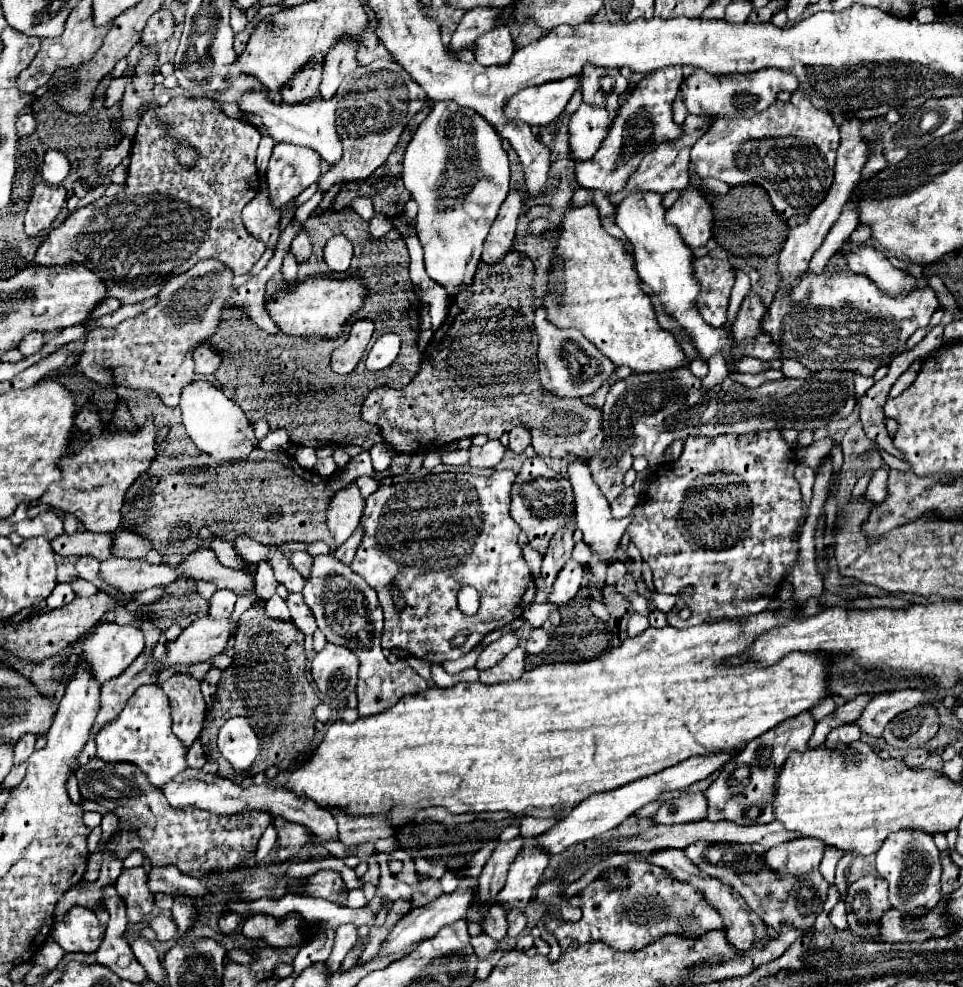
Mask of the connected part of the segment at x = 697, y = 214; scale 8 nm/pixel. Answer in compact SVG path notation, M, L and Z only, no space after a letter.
M687 185L675 205L667 209L665 221L677 225L683 241L697 249L711 239L715 215L703 193L695 185Z

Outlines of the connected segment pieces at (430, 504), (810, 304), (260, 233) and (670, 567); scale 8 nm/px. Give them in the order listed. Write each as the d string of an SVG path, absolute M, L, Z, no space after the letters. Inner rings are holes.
M493 471L489 477L479 477L473 473L425 475L395 485L381 485L365 499L361 517L363 539L357 547L351 569L361 575L379 595L385 613L385 629L381 639L383 649L401 647L413 657L433 665L439 665L447 659L459 659L461 655L475 649L487 633L521 617L523 611L533 603L537 589L517 543L521 529L509 515L511 485L515 477L517 475L513 471ZM393 579L407 601L407 607L401 613L393 605ZM465 585L475 587L481 597L481 607L471 617L461 613L457 607L457 593ZM465 629L471 631L465 645L451 647L451 639Z
M841 271L833 275L809 275L805 273L795 287L787 291L777 291L773 303L767 307L767 313L761 321L761 329L773 339L779 347L783 359L795 359L805 365L809 371L821 371L827 367L843 369L847 363L857 359L867 359L867 375L873 375L879 367L889 365L895 355L905 347L907 337L911 337L919 327L925 327L939 309L939 299L931 287L909 291L907 295L889 297L871 283L865 275L855 275L853 271Z
M259 191L257 197L245 205L243 209L243 223L251 235L261 239L267 247L275 249L279 241L281 223L281 211L277 207L271 207L269 193Z
M771 429L771 431L759 431L759 433L747 433L747 435L719 435L719 437L691 437L685 441L685 449L681 453L681 457L673 463L667 463L663 467L657 467L649 479L647 479L647 489L643 493L643 507L635 511L627 533L631 543L641 551L643 561L653 569L653 581L655 581L655 591L657 593L669 593L669 595L677 595L681 593L685 587L695 587L697 589L697 609L695 605L683 607L679 611L671 611L667 613L667 623L671 627L677 629L685 629L685 627L693 627L693 625L701 625L709 619L739 619L739 617L751 617L757 615L761 611L767 611L769 603L775 599L777 595L777 587L783 583L785 575L789 573L789 569L795 565L797 561L797 541L793 541L793 533L795 527L803 515L803 501L801 501L801 491L799 491L799 483L795 479L795 467L799 465L799 459L795 455L795 447L789 445L783 437L781 431Z

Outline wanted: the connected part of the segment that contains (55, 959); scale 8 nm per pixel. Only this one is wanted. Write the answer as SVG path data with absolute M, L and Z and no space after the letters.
M49 937L49 939L43 943L43 947L39 949L39 953L35 955L33 963L35 963L35 965L41 965L43 969L51 969L51 967L55 967L55 965L63 959L63 955L65 955L65 951L53 941L53 937Z

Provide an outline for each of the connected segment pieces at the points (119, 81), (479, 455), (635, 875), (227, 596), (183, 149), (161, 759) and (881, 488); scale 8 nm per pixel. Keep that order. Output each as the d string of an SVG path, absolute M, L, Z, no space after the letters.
M121 76L111 80L110 85L106 92L105 103L107 107L111 107L119 102L123 93L125 92L126 85L133 76Z
M487 441L483 447L469 449L469 465L471 467L495 467L505 455L505 447L501 441Z
M631 861L623 863L619 869L627 871L627 879L623 879L619 887L611 887L603 881L593 881L579 891L583 909L579 923L551 917L545 921L547 931L553 933L561 945L561 951L567 947L579 947L589 941L609 943L609 947L615 947L617 951L639 951L647 943L655 943L659 935L673 933L697 939L699 935L705 935L713 929L727 931L723 917L711 907L711 903L707 903L705 895L701 891L695 891L695 887L681 883L663 867L647 861Z
M219 589L213 597L211 597L211 607L209 607L209 615L213 619L221 619L221 617L229 617L233 613L233 607L235 607L235 601L237 601L237 595L233 591L227 591L227 589Z
M181 143L179 147L177 147L177 157L179 157L179 161L185 165L185 167L191 167L193 163L195 163L195 159L197 159L197 155L195 155L195 149L193 147L187 147L185 143Z
M141 685L129 699L123 711L107 723L95 735L97 757L105 763L133 763L137 765L155 787L165 785L177 773L187 769L187 751L183 743L171 731L171 711L169 699L159 685Z
M877 469L871 475L869 487L867 487L867 491L863 493L861 499L867 499L867 503L871 503L871 505L881 503L887 497L887 485L885 483L887 483L887 469Z

